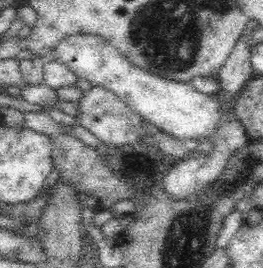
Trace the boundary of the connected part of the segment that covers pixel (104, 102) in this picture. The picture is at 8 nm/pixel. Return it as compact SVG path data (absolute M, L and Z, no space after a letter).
M93 86L82 90L82 98L76 102L78 125L83 126L98 138L105 146L122 146L124 144L140 144L145 136L150 135L147 131L146 121L134 112L117 94L106 90L103 86Z

